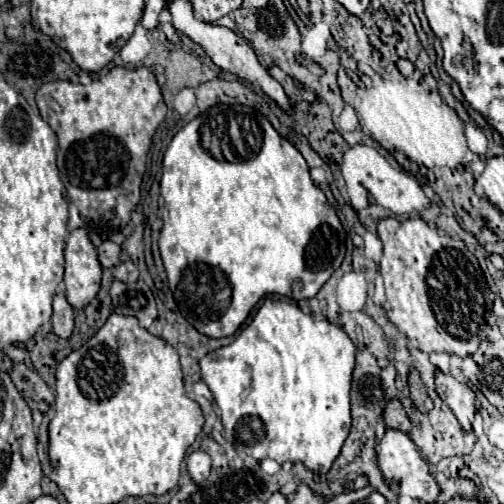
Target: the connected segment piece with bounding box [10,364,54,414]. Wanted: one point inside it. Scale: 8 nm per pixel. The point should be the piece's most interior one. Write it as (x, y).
(38, 397)

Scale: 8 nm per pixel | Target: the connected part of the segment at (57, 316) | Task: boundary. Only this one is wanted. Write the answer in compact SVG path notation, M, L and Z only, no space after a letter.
M56 294L54 296L52 328L54 328L54 334L58 334L60 338L70 338L70 334L74 330L74 310L68 304L64 294Z

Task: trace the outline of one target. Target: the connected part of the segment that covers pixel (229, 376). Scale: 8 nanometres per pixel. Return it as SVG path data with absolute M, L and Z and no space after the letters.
M266 298L252 322L232 344L208 352L200 360L202 380L208 384L214 402L220 408L224 438L232 442L238 452L254 456L256 460L272 458L278 464L304 462L312 472L326 474L350 432L354 350L352 340L340 326L328 320L316 320L292 302Z

